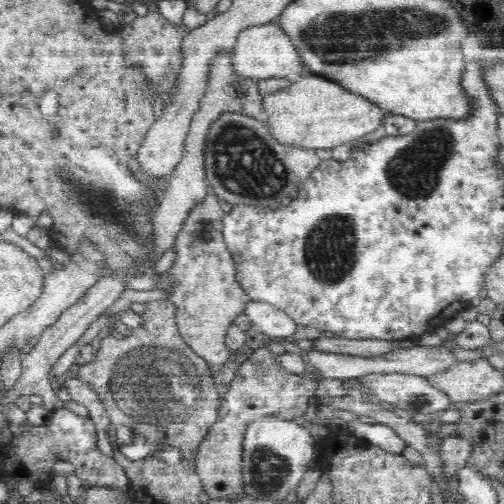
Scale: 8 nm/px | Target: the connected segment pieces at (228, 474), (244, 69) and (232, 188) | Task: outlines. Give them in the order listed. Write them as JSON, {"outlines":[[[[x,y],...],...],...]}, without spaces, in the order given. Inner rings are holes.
{"outlines":[[[[266,345],[254,350],[248,360],[237,369],[229,390],[222,395],[221,407],[215,423],[206,433],[195,452],[195,468],[202,481],[203,490],[210,499],[232,499],[235,501],[243,492],[242,442],[250,423],[265,416],[293,420],[306,412],[308,398],[316,396],[318,382],[308,380],[288,371],[280,365],[281,357],[272,354]]],[[[276,20],[242,29],[231,53],[231,64],[238,77],[256,82],[272,78],[296,78],[306,73],[297,50],[287,35],[277,26]]],[[[226,112],[210,124],[205,145],[204,176],[223,202],[234,205],[267,207],[279,210],[282,198],[294,197],[316,168],[321,158],[315,150],[286,147],[270,136],[263,118]]]]}

